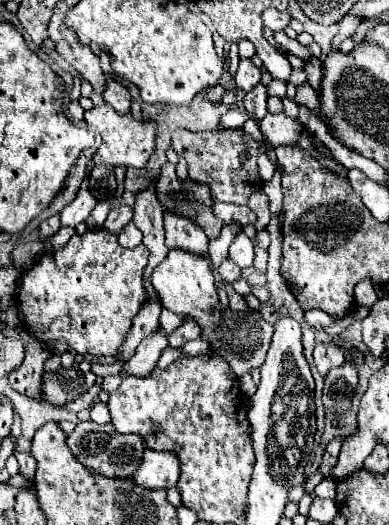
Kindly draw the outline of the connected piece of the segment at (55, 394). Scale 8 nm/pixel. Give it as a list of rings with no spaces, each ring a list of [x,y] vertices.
[[[60,366],[56,372],[42,374],[42,400],[52,406],[64,406],[82,396],[96,382],[94,372],[82,372],[78,366],[64,368]]]

